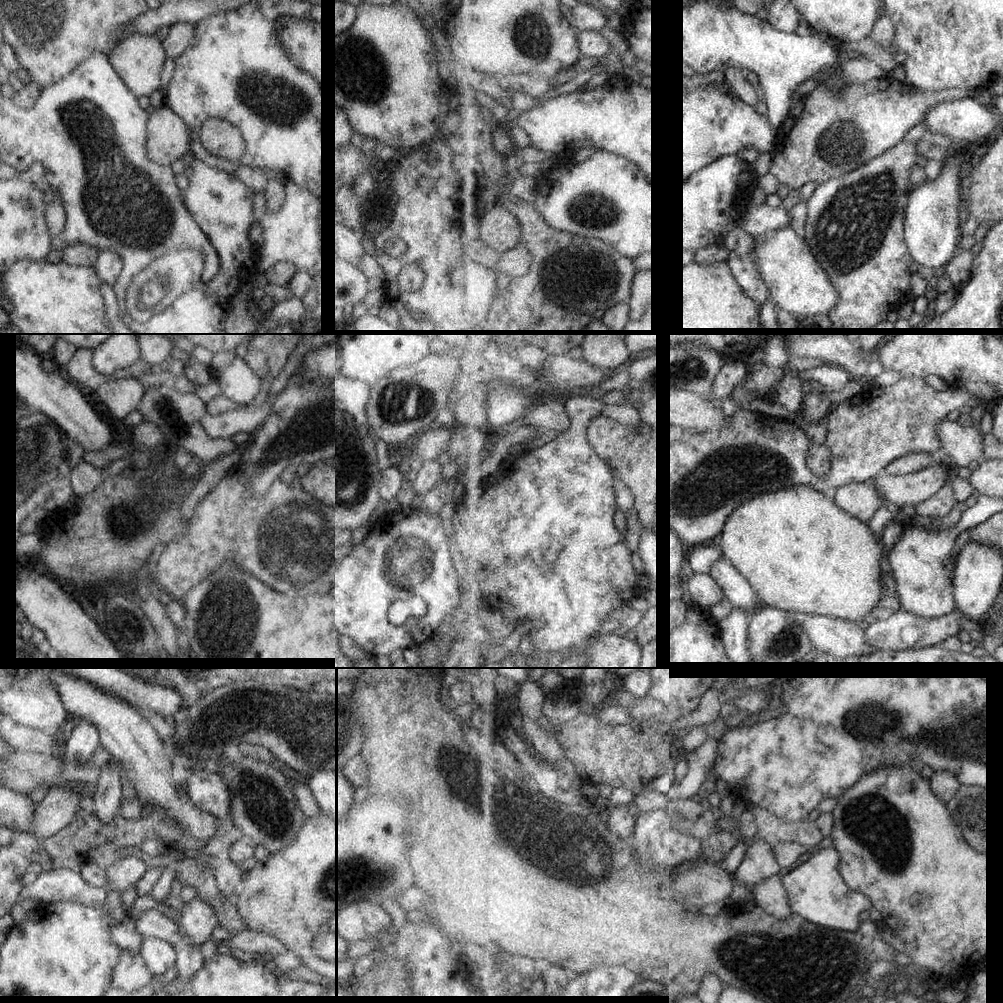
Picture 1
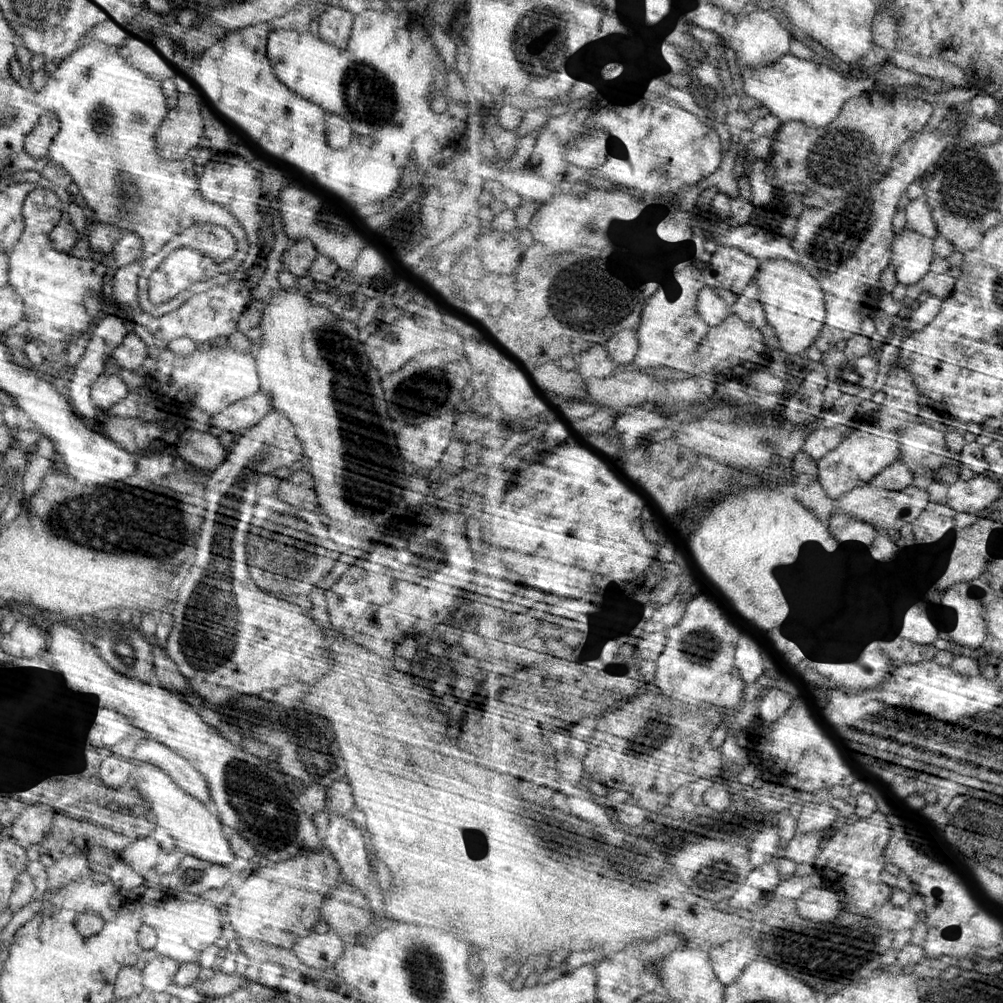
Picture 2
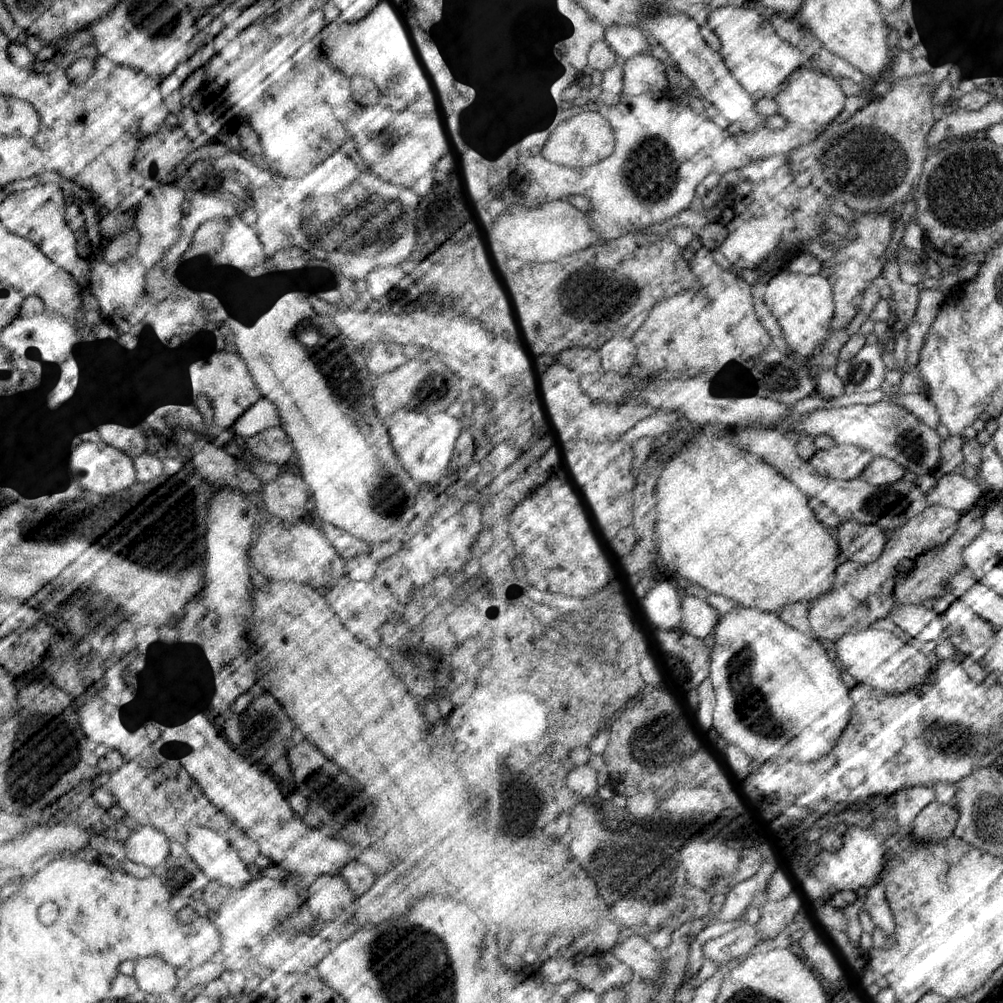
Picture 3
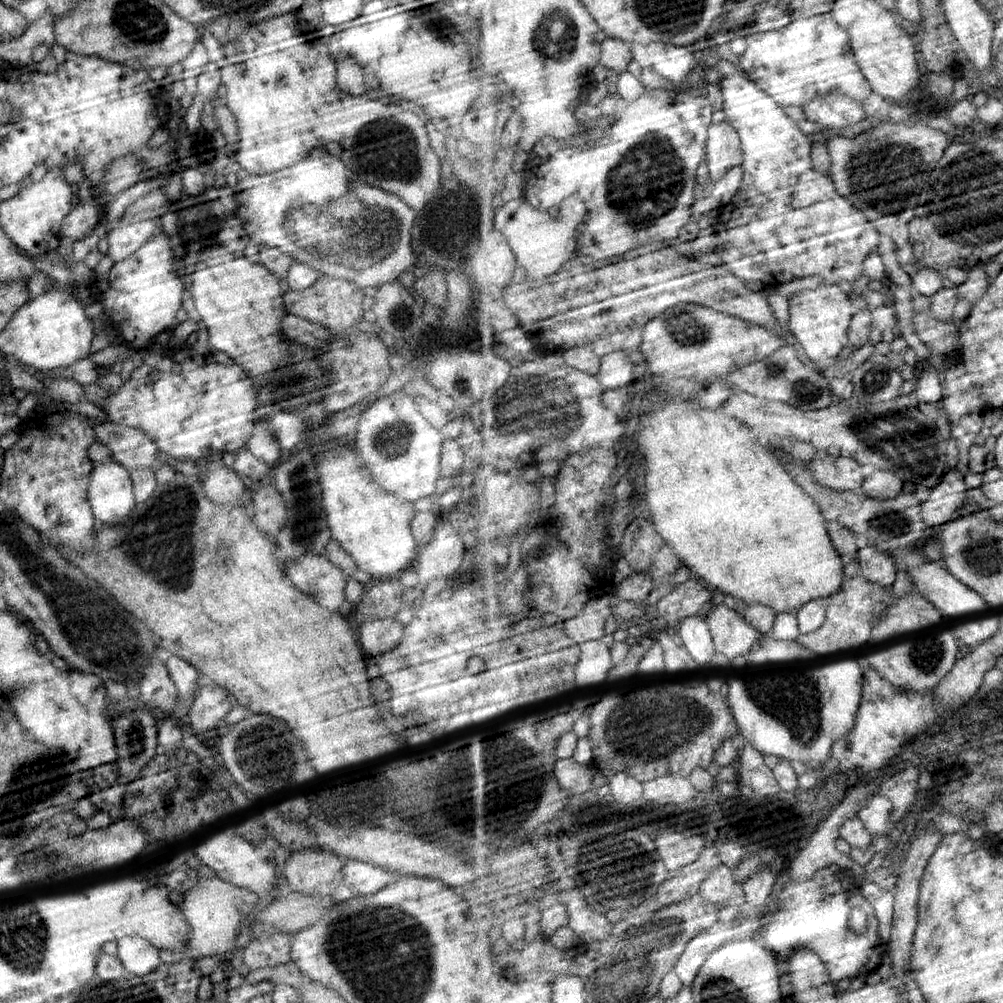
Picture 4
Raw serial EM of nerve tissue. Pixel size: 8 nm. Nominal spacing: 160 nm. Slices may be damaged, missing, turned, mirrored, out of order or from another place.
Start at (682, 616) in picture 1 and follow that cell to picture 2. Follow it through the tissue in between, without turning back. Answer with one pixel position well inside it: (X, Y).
(665, 618)

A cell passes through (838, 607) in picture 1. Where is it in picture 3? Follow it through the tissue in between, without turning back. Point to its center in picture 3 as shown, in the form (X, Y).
(726, 519)

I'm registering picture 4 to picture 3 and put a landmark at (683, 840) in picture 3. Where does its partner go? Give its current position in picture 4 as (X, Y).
(665, 832)

